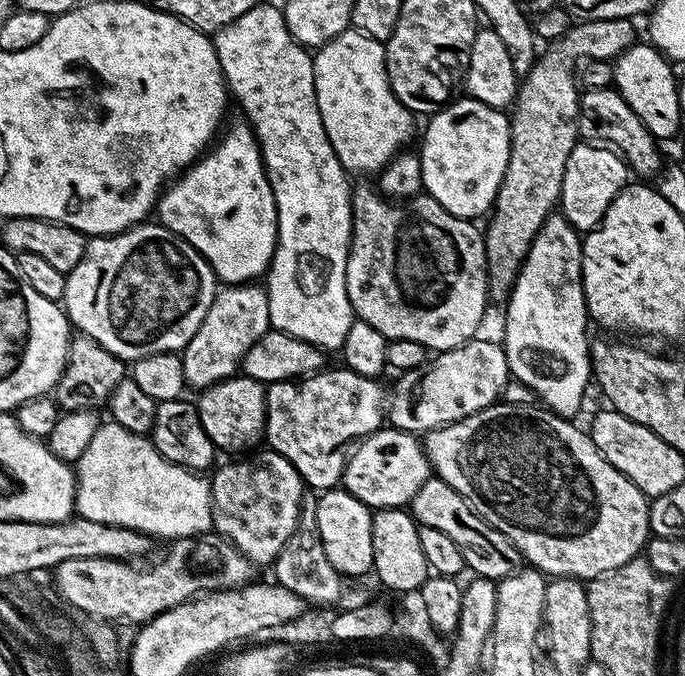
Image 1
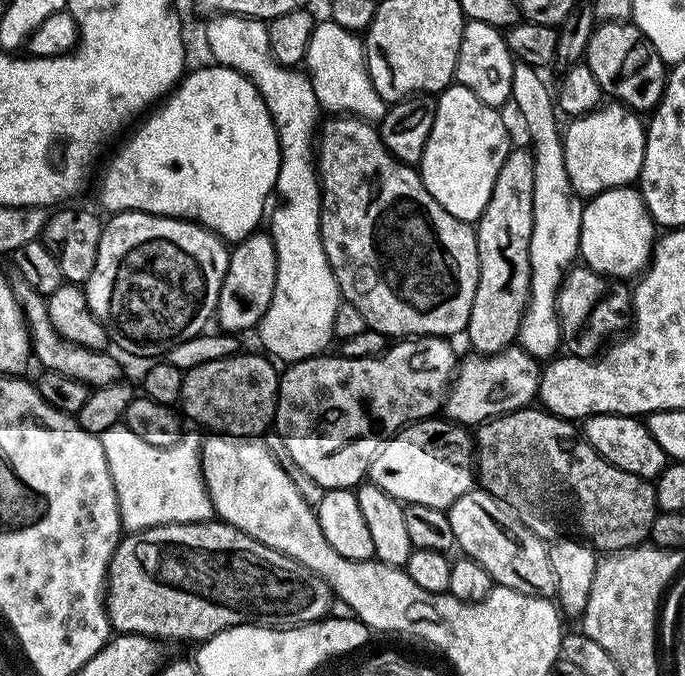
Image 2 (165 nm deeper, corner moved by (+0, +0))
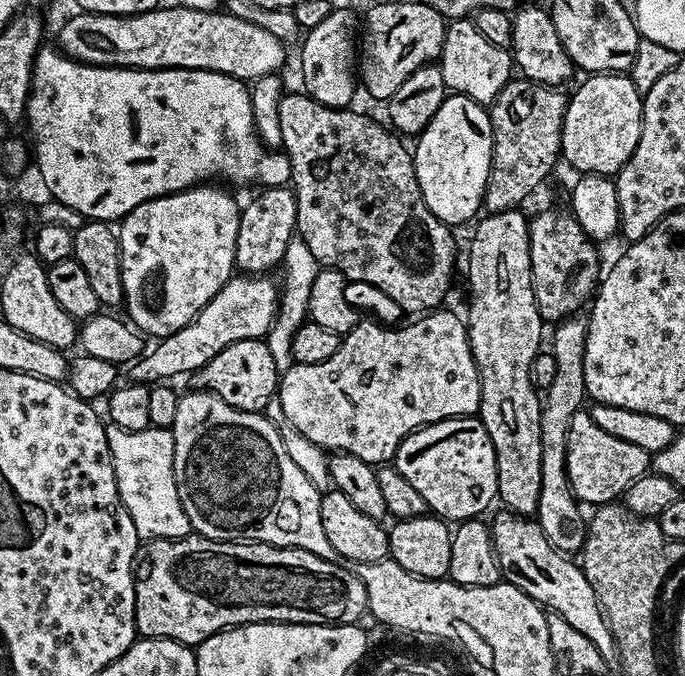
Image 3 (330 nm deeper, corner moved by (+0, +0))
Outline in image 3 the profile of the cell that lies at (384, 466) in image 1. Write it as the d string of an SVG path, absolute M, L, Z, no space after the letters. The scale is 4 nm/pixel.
M455 416L437 424L426 424L416 432L411 432L398 446L394 466L411 482L414 490L426 498L429 509L445 522L463 522L483 517L484 511L491 506L496 495L496 455L486 434L486 426L476 416Z

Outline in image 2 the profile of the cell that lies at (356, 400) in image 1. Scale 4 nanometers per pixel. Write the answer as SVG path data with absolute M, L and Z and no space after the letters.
M418 336L415 338L404 338L399 342L393 343L393 346L385 347L379 356L367 356L351 360L348 356L339 354L321 354L312 356L308 360L297 360L289 363L288 368L283 369L279 377L279 396L277 398L277 408L274 421L274 428L280 431L280 436L284 439L284 448L288 451L288 456L297 464L299 471L310 477L323 490L329 488L350 488L355 489L368 475L368 467L374 458L374 454L380 449L385 440L395 436L402 428L407 428L409 424L415 424L417 420L427 420L435 417L441 411L444 403L444 397L448 391L448 385L451 384L453 375L458 367L458 355L451 348L449 341L442 336Z

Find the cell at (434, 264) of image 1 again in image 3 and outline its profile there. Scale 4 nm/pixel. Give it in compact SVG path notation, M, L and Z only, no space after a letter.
M304 90L285 91L281 95L278 102L278 122L282 122L282 151L285 156L290 158L290 170L292 171L290 187L296 193L296 231L299 239L304 240L306 246L310 246L310 254L314 254L314 258L321 266L337 268L344 279L353 285L369 284L370 287L385 292L404 312L427 314L443 305L440 303L447 298L448 291L452 288L452 275L456 272L456 240L452 237L453 229L449 225L443 224L432 213L430 206L426 206L426 202L422 198L422 190L418 186L416 162L409 145L407 148L404 145L407 143L395 131L385 127L383 123L380 125L378 121L371 120L370 117L363 116L360 112L352 111L351 107L331 108L328 105L322 105Z

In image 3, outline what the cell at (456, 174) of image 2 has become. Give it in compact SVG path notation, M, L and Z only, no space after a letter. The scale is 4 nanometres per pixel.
M449 94L415 144L418 186L432 213L443 224L457 226L466 223L476 211L481 211L492 165L492 117L489 109L469 96Z

